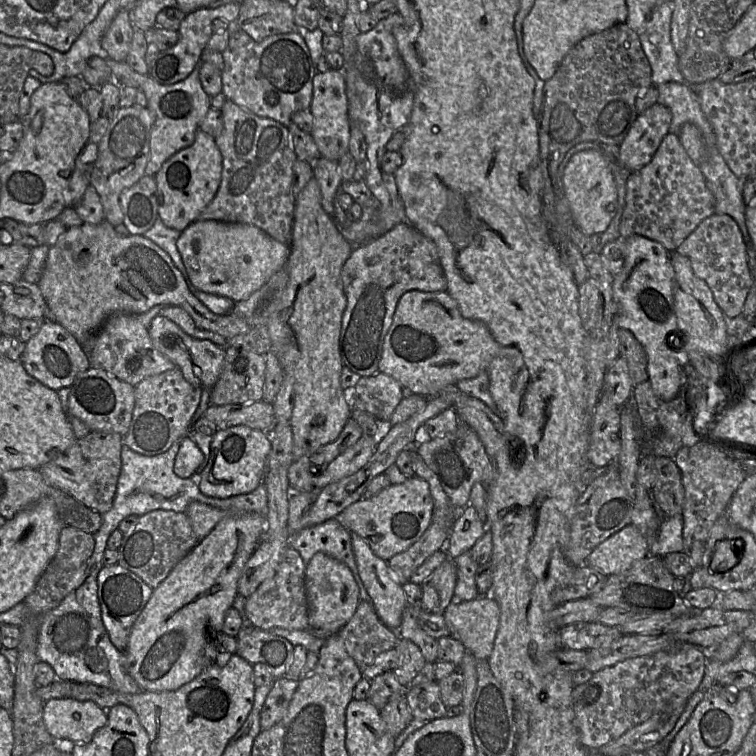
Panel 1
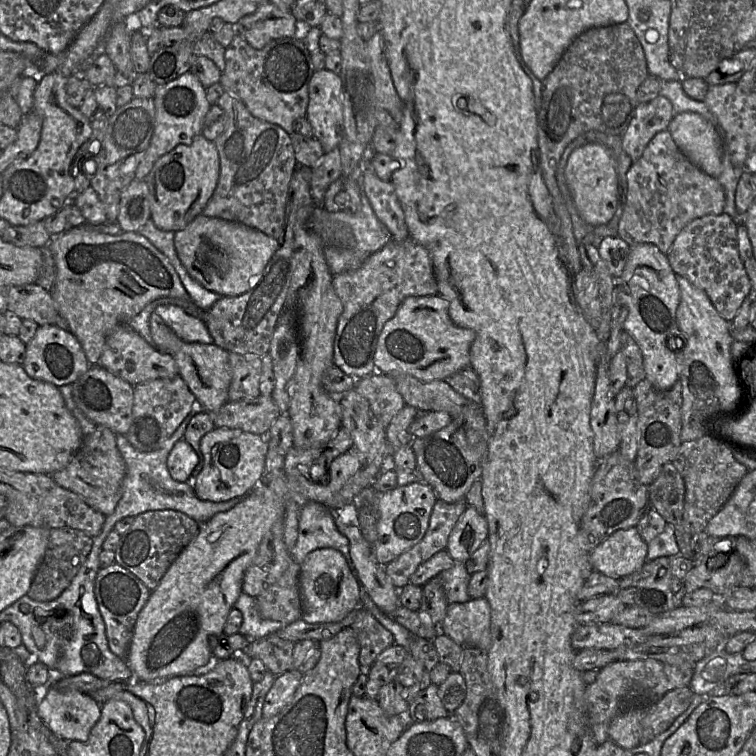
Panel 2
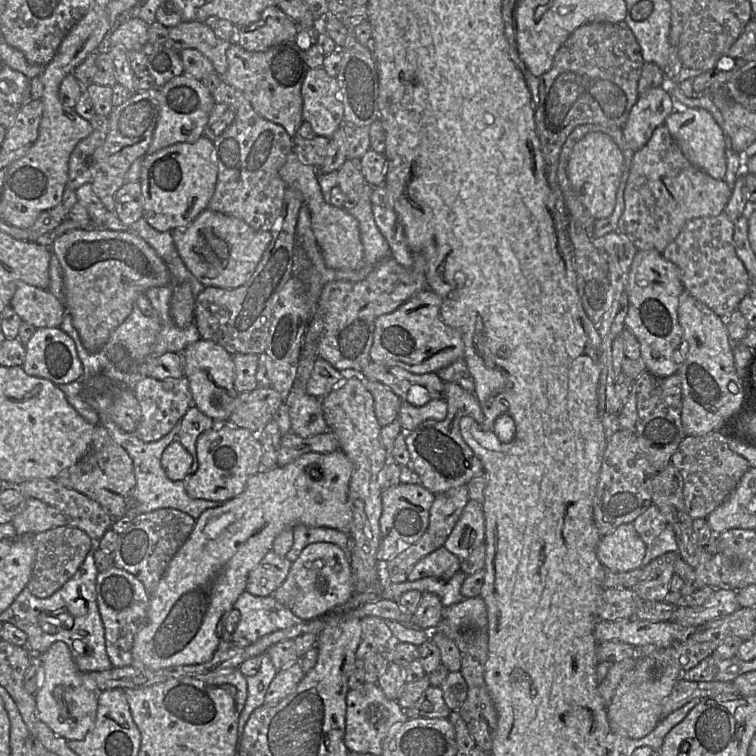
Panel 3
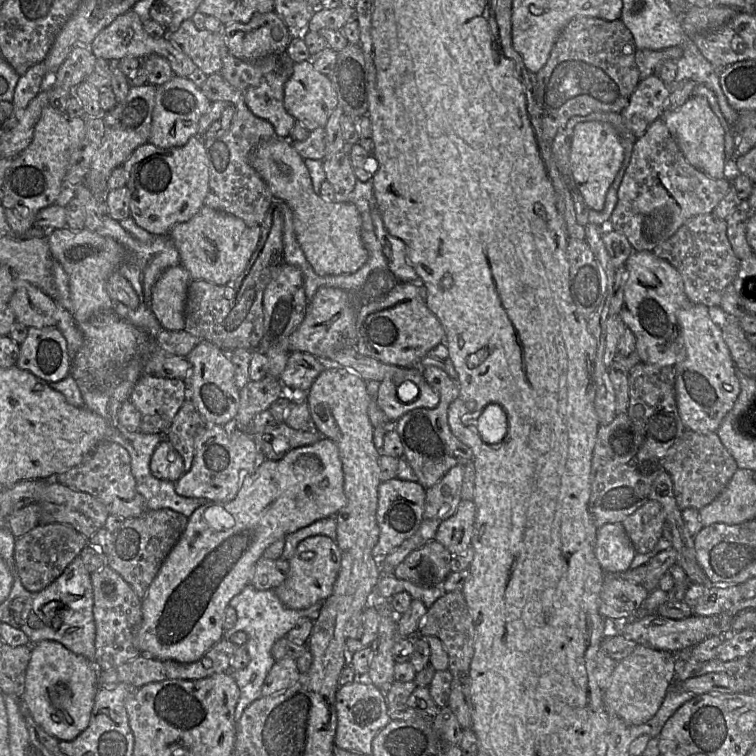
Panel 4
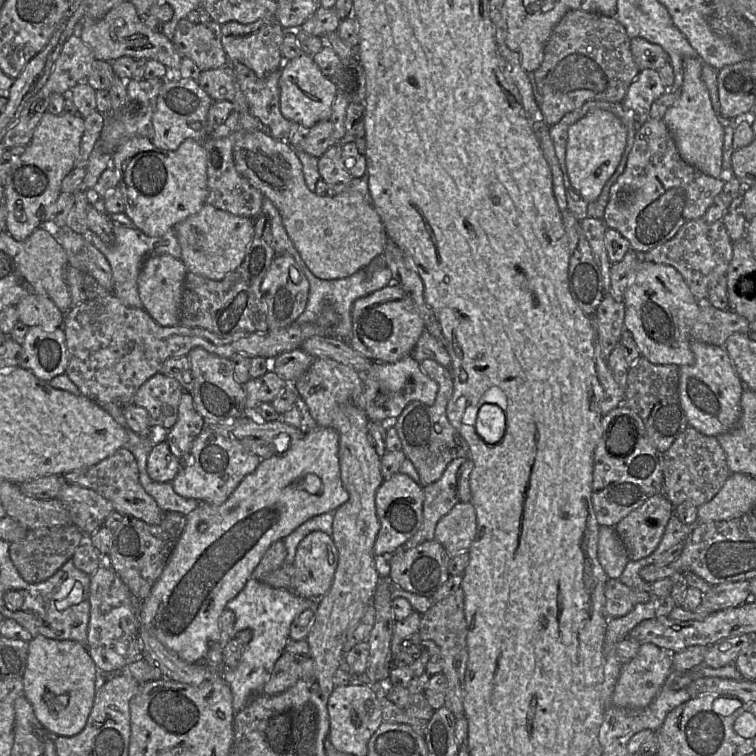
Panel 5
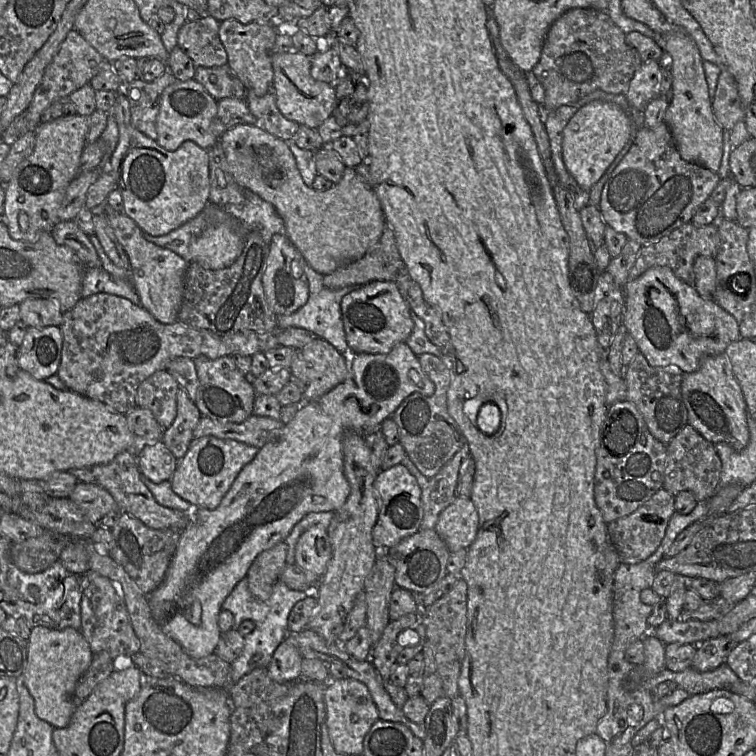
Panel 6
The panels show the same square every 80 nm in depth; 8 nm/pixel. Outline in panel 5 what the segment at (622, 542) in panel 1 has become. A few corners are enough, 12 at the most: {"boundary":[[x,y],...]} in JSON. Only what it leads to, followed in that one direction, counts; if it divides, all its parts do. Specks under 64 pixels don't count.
{"boundary":[[600,526],[598,560],[618,579],[629,557],[614,527]]}

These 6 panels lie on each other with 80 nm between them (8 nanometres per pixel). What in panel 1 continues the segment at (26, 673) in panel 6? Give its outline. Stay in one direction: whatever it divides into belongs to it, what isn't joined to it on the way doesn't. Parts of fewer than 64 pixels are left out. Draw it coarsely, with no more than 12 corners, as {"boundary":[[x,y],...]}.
{"boundary":[[50,699],[43,721],[58,743],[88,743],[107,723],[92,701]]}

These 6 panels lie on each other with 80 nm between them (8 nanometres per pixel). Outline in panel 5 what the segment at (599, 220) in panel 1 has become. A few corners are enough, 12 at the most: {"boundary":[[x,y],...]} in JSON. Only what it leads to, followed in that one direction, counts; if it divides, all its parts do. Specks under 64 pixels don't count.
{"boundary":[[598,109],[569,126],[566,170],[595,201],[616,170],[627,130]]}

